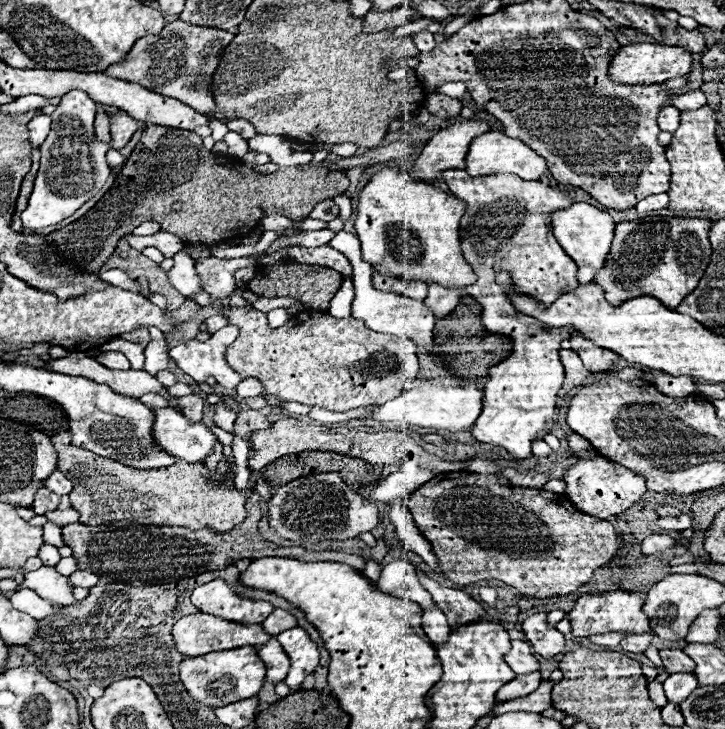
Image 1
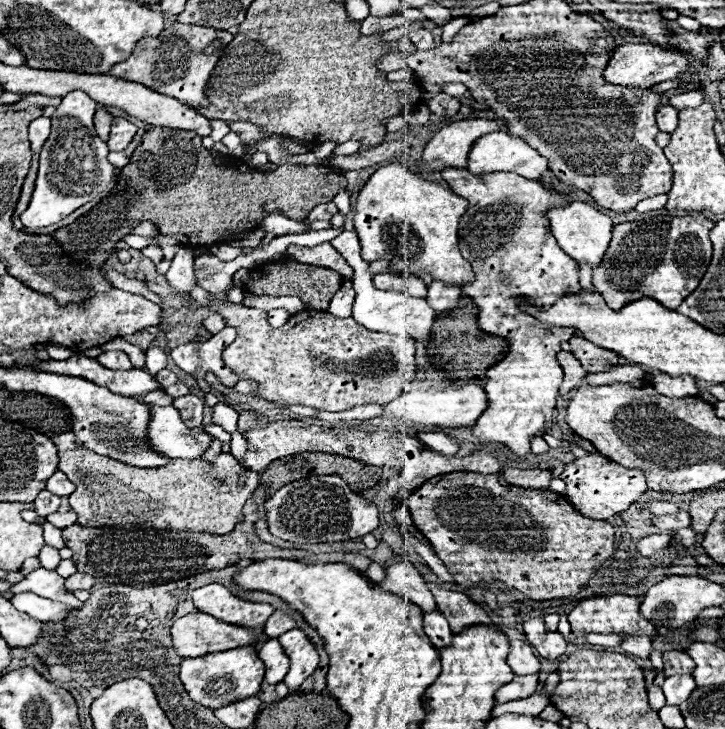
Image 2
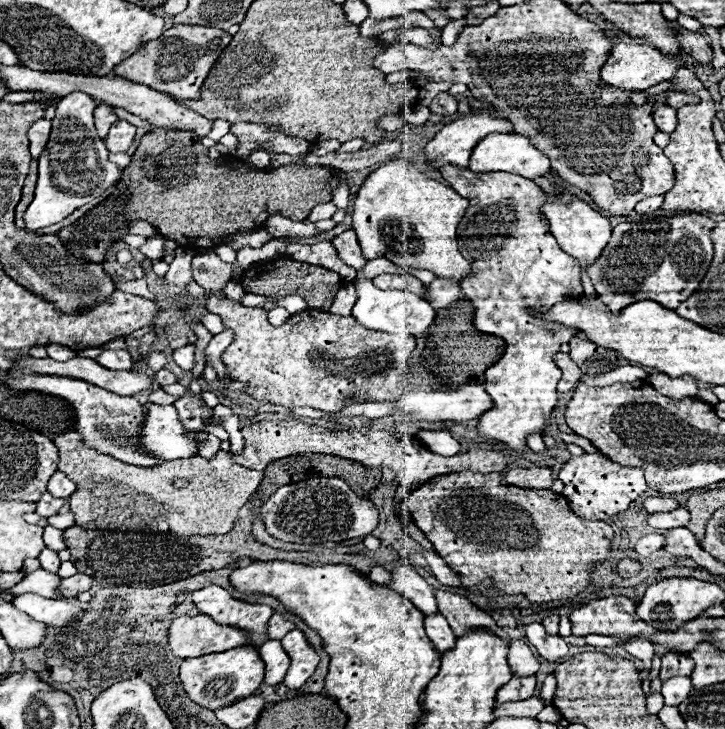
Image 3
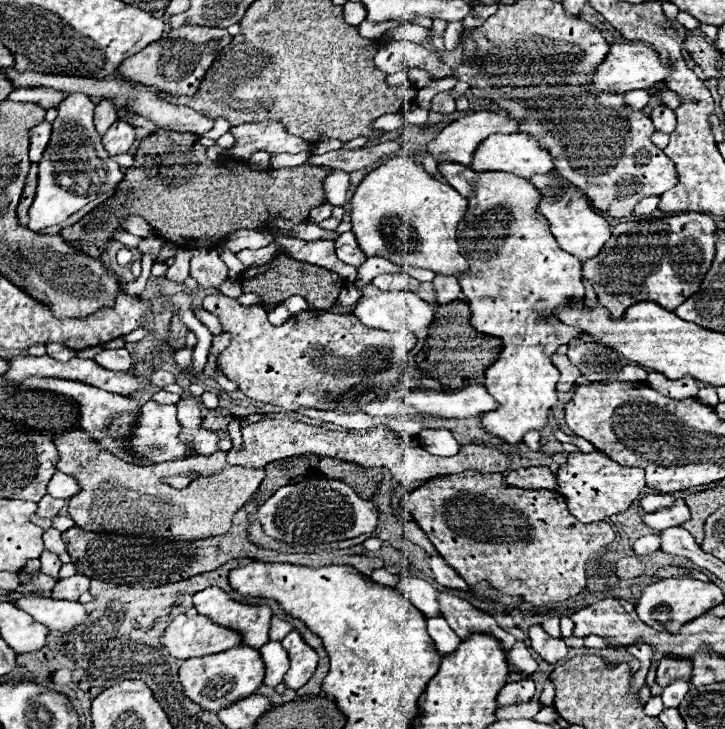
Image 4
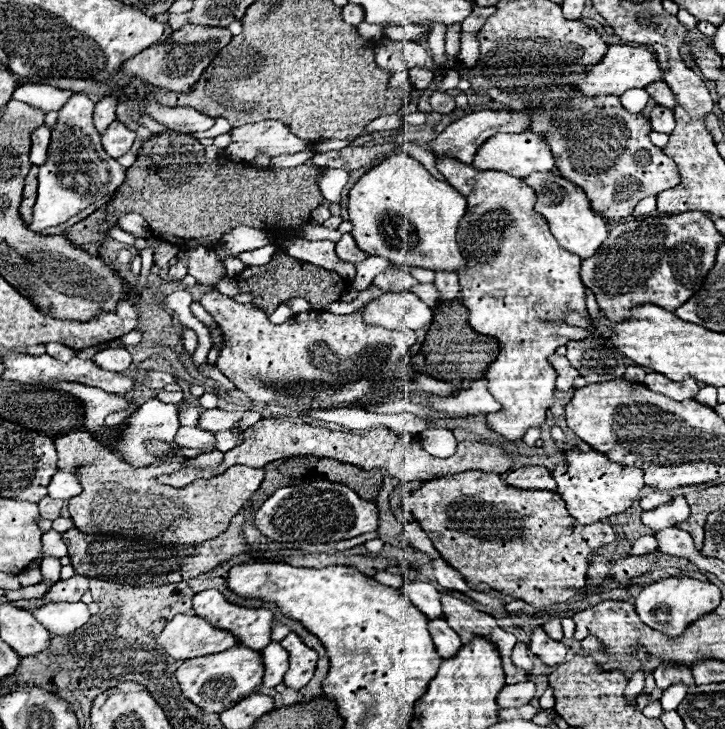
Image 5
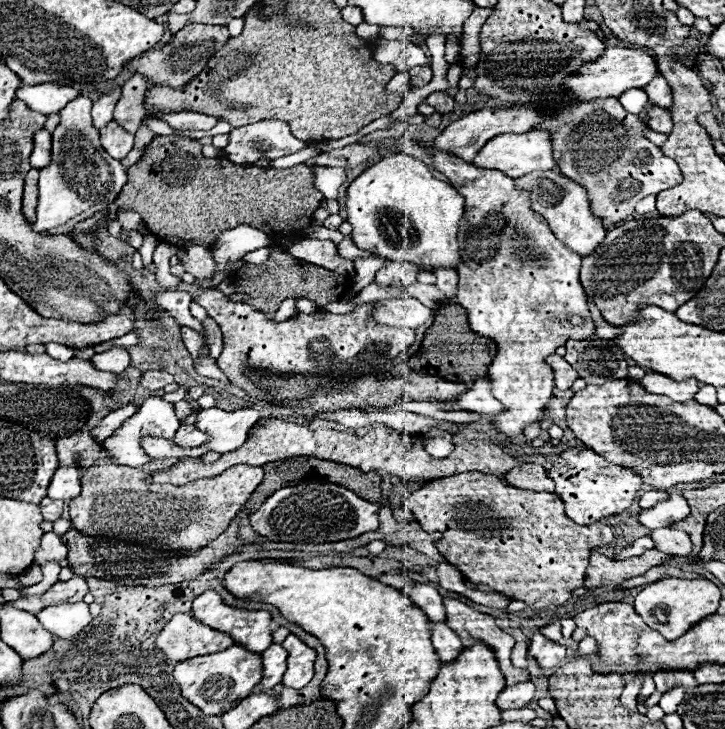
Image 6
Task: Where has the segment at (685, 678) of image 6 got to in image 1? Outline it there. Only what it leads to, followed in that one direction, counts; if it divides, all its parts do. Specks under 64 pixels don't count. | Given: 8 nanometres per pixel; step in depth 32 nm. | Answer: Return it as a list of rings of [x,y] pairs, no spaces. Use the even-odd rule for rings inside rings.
[[[664,646],[660,650],[660,658],[662,664],[666,668],[668,674],[676,674],[676,672],[694,672],[694,662],[682,652],[682,648],[678,646]]]

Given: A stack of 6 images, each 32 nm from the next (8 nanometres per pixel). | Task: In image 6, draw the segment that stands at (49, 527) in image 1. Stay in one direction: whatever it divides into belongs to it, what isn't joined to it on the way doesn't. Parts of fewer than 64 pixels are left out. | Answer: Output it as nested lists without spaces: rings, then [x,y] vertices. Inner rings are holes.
[[[46,532],[46,534],[42,536],[42,546],[38,548],[34,562],[36,562],[38,566],[42,566],[42,564],[48,562],[48,560],[60,562],[60,560],[64,560],[64,558],[66,558],[66,546],[62,544],[60,536],[54,534],[54,532]]]

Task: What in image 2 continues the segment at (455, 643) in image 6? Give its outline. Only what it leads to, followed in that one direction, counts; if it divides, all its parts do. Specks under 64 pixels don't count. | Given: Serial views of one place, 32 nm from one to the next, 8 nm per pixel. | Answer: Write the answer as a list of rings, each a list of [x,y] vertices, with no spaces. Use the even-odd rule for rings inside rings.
[[[434,610],[434,612],[426,612],[424,614],[424,630],[428,634],[428,638],[432,640],[432,644],[436,648],[444,648],[446,644],[450,644],[450,638],[452,638],[452,630],[446,622],[446,618],[442,616],[440,610]]]

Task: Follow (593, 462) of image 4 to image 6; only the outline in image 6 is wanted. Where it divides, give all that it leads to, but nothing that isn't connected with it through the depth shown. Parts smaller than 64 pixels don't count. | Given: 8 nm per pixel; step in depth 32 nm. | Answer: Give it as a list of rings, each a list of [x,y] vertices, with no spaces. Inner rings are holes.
[[[566,448],[548,470],[548,476],[556,482],[556,494],[564,500],[566,514],[576,524],[594,524],[602,518],[628,510],[642,488],[642,478],[632,468],[610,464],[596,452],[580,448]]]

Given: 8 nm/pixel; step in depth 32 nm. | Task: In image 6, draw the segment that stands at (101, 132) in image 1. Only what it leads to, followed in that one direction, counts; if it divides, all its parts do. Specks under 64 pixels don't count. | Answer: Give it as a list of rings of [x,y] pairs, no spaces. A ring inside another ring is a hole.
[[[120,86],[110,88],[108,92],[104,92],[92,106],[92,118],[94,118],[94,126],[100,130],[102,126],[106,126],[110,120],[114,120],[112,116],[112,108],[116,106],[116,102],[120,100]]]

